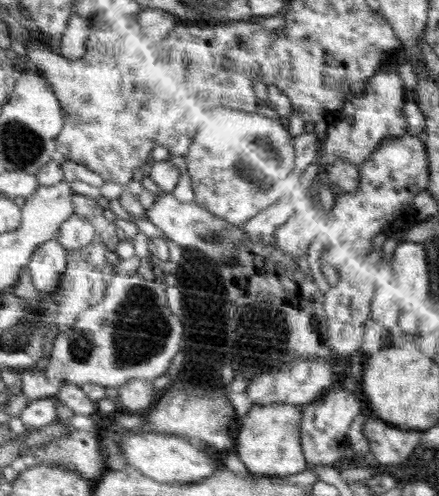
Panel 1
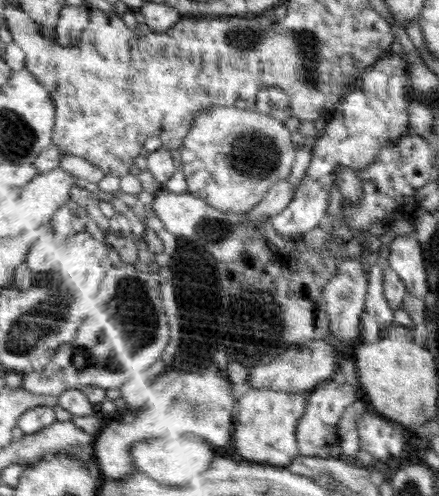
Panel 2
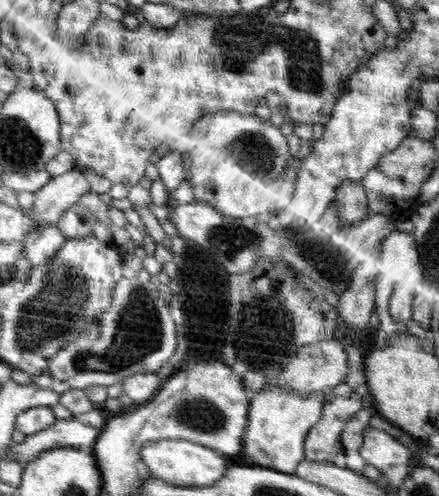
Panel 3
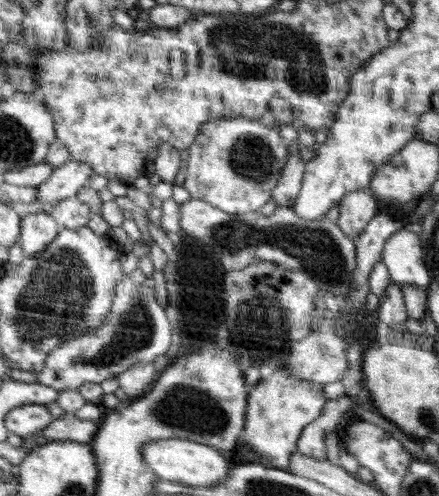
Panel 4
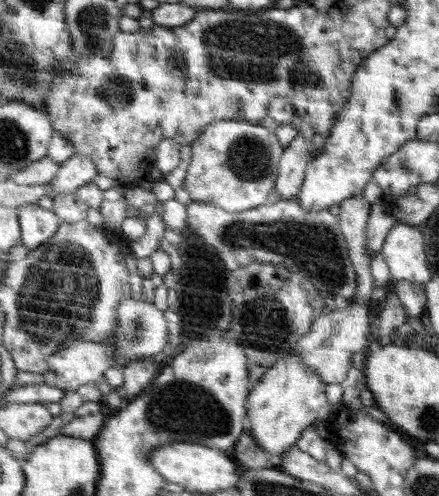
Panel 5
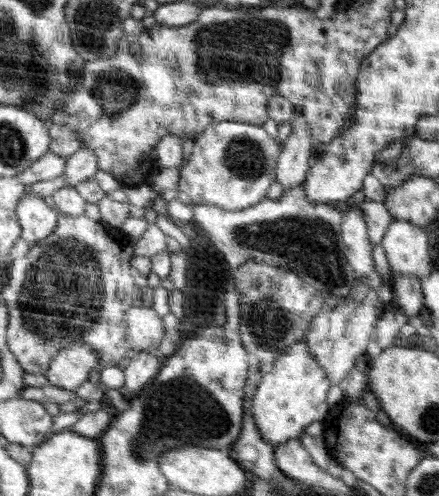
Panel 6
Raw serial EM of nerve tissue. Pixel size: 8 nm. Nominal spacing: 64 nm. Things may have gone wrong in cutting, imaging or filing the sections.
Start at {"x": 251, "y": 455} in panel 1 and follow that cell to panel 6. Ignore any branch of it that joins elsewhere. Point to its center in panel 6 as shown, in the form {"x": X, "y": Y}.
{"x": 293, "y": 392}

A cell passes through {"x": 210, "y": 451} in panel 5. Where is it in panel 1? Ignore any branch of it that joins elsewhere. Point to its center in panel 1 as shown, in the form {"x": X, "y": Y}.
{"x": 167, "y": 459}

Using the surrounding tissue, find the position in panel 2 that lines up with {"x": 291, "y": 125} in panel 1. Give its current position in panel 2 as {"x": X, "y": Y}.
{"x": 291, "y": 123}

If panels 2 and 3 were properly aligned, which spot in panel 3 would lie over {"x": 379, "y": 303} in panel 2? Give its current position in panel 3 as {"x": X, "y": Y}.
{"x": 387, "y": 311}

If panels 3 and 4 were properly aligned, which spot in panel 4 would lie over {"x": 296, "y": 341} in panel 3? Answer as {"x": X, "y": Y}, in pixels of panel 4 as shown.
{"x": 291, "y": 338}

